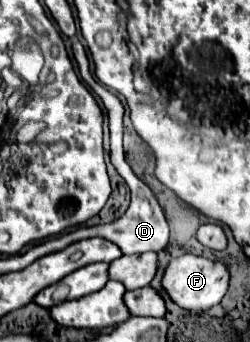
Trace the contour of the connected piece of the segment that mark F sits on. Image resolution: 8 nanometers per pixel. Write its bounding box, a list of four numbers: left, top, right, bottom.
[162,252,230,312]

